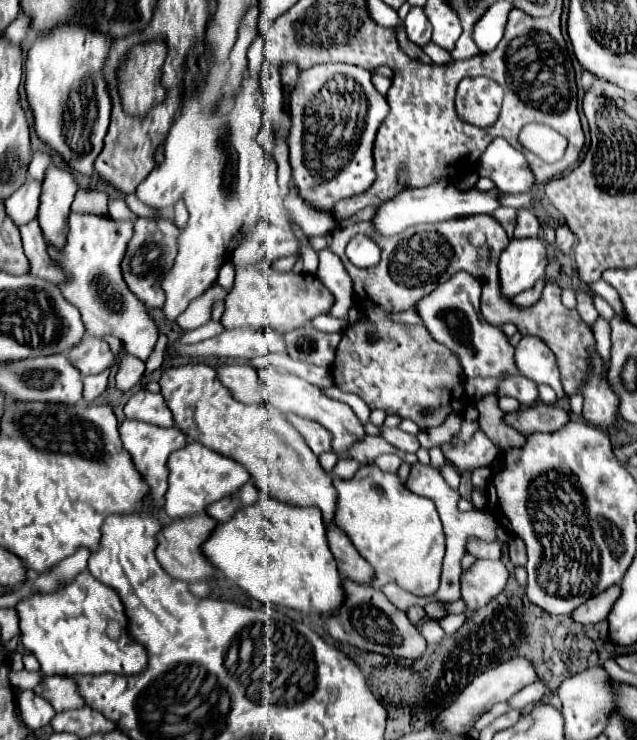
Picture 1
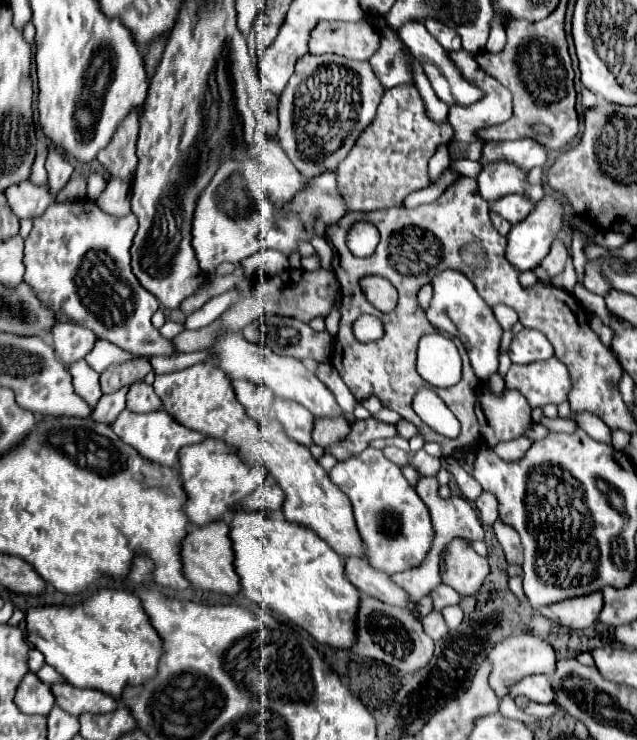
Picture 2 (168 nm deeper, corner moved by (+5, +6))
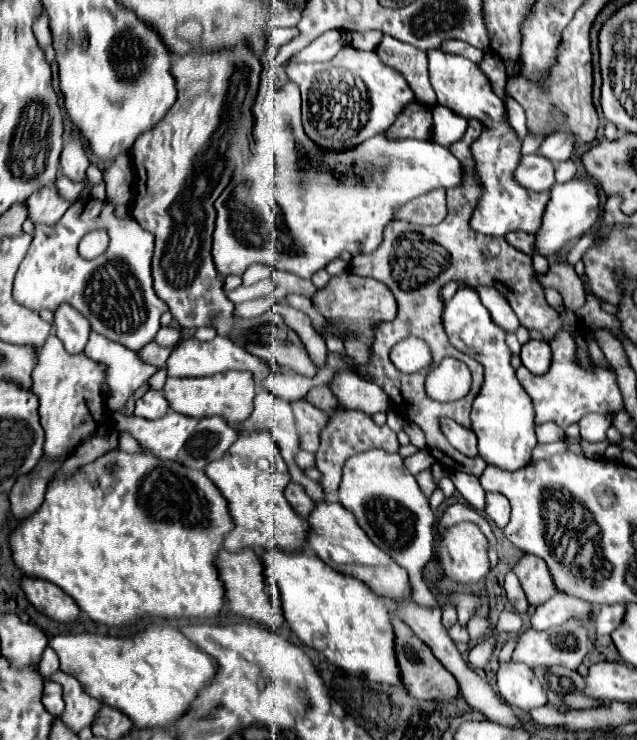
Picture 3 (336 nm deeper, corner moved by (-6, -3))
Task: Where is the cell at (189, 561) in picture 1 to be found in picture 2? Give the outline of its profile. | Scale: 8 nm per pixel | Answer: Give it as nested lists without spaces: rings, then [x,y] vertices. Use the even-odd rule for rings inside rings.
[[[217,521],[217,525],[209,525],[209,529],[193,529],[189,531],[185,543],[181,543],[181,557],[185,565],[185,575],[197,589],[205,591],[215,591],[215,593],[225,593],[225,595],[235,595],[241,591],[239,575],[233,567],[233,549],[231,549],[231,539],[229,539],[229,529],[223,521]]]

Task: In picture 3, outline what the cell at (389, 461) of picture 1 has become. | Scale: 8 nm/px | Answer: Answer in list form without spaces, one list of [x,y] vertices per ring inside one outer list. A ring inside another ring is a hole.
[[[420,450],[420,452],[404,458],[404,466],[406,466],[408,472],[414,474],[414,476],[420,474],[420,472],[424,472],[424,470],[428,470],[434,462],[436,462],[436,460],[432,458],[432,454],[430,454],[428,450]]]

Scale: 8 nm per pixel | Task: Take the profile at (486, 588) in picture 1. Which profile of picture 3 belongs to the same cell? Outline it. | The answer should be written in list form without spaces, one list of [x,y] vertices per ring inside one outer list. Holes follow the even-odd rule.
[[[470,522],[448,528],[438,550],[444,574],[454,584],[476,584],[490,572],[488,540]]]

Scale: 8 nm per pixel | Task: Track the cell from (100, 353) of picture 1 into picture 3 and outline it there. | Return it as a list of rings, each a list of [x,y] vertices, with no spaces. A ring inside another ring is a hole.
[[[68,304],[60,306],[60,310],[56,310],[54,314],[54,328],[56,328],[56,336],[62,340],[68,354],[84,352],[84,346],[88,344],[90,326],[80,312],[76,312]]]

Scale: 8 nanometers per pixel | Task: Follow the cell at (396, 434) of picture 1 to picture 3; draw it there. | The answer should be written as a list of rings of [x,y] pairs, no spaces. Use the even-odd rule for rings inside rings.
[[[344,410],[332,414],[330,424],[322,432],[322,444],[316,452],[316,468],[322,472],[322,488],[328,498],[334,498],[338,494],[340,478],[342,478],[342,468],[346,460],[354,454],[360,454],[364,450],[372,448],[382,448],[386,452],[396,452],[398,450],[398,440],[396,432],[392,432],[388,426],[376,426],[370,416],[358,412],[358,410]]]

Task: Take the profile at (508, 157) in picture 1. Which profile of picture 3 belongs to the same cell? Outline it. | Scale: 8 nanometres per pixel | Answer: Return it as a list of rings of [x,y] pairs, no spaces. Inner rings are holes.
[[[564,132],[550,134],[538,148],[538,154],[548,158],[550,162],[564,162],[570,158],[572,152],[574,152],[574,138],[566,136]]]

